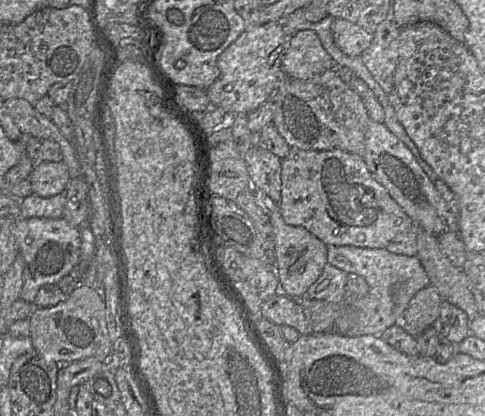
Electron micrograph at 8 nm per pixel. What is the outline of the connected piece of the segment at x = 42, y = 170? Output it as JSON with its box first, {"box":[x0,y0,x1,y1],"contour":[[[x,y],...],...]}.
{"box":[29,160,70,198],"contour":[[[63,160],[36,163],[29,176],[33,193],[44,198],[62,193],[70,179],[68,167]]]}

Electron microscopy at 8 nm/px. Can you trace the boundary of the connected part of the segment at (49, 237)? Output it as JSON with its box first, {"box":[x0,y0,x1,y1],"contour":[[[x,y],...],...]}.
{"box":[15,217,81,303],"contour":[[[31,217],[15,219],[15,238],[18,250],[24,259],[23,285],[20,293],[21,300],[33,303],[39,289],[46,284],[57,284],[59,280],[71,273],[80,261],[81,237],[80,229],[71,226],[63,217],[59,219]]]}

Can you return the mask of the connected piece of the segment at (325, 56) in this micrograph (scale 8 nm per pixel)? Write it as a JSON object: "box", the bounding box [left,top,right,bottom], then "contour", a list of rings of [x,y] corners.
{"box":[281,30,336,80],"contour":[[[302,30],[290,37],[281,69],[289,78],[308,80],[336,67],[317,34]]]}

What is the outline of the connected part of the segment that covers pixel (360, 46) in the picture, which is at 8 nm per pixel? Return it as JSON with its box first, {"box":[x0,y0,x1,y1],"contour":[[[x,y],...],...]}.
{"box":[331,19,373,57],"contour":[[[335,19],[331,30],[335,45],[350,57],[361,56],[373,39],[373,33],[344,19]]]}

